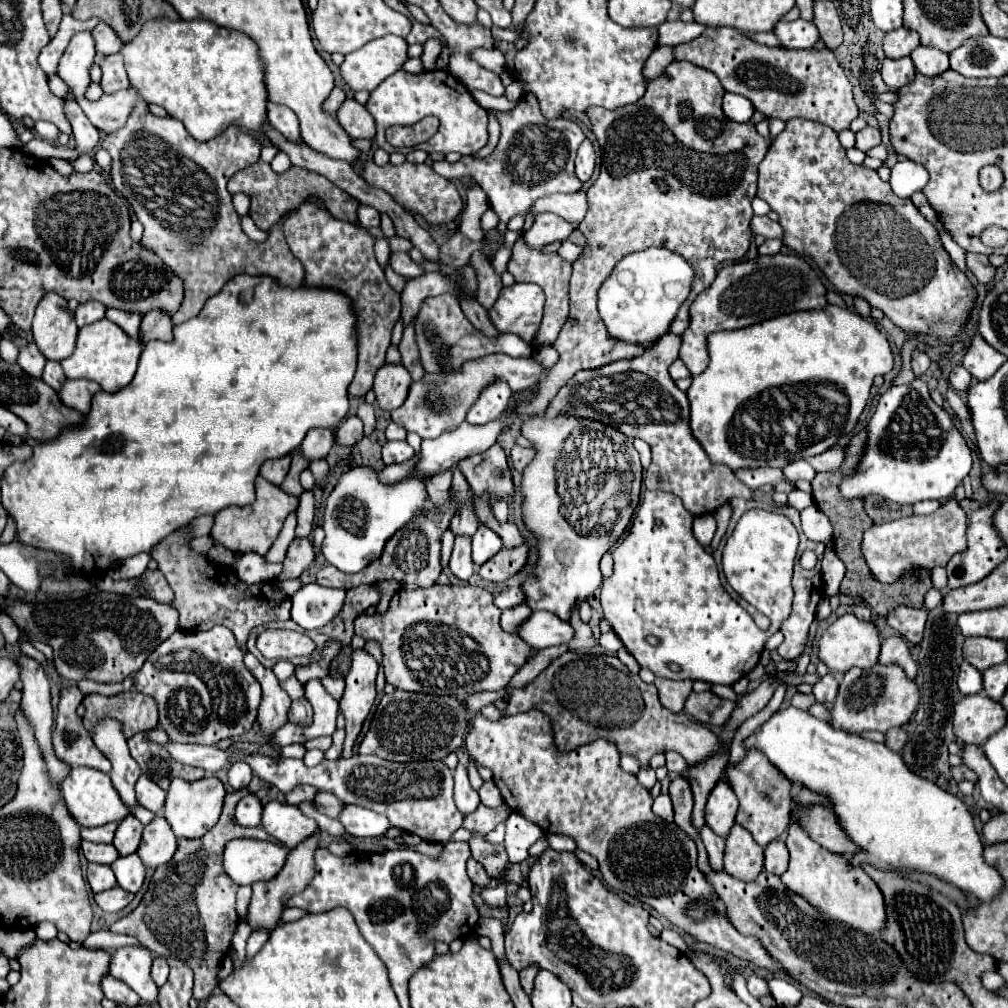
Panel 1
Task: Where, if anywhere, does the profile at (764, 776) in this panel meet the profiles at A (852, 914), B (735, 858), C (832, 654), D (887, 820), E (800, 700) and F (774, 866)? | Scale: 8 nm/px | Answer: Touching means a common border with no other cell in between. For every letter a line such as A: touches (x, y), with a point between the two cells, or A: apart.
A: touches (789, 824)
B: touches (750, 834)
C: apart
D: touches (773, 764)
E: apart
F: touches (772, 841)

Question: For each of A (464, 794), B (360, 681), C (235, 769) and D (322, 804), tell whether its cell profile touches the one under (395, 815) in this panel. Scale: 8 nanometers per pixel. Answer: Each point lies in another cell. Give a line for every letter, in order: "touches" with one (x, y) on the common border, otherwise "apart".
A: touches (454, 798)
B: touches (349, 757)
C: touches (248, 765)
D: touches (334, 795)

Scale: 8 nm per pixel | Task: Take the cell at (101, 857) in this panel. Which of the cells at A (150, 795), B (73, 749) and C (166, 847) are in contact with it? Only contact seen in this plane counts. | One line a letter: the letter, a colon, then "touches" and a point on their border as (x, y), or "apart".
A: apart
B: apart
C: apart

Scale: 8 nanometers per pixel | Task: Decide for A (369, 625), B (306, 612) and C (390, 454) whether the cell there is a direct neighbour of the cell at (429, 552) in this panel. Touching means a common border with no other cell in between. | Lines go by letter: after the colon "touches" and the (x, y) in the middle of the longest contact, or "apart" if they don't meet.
A: touches (427, 586)
B: touches (329, 587)
C: apart

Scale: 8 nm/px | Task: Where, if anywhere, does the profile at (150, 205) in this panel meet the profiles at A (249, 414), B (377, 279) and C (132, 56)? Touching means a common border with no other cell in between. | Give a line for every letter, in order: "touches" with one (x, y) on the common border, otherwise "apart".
A: touches (233, 277)
B: touches (290, 248)
C: touches (211, 137)

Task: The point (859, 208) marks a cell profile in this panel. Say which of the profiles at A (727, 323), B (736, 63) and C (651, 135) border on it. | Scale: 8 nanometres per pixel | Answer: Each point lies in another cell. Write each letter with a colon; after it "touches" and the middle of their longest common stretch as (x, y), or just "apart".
A: touches (800, 255)
B: touches (814, 121)
C: touches (758, 166)

